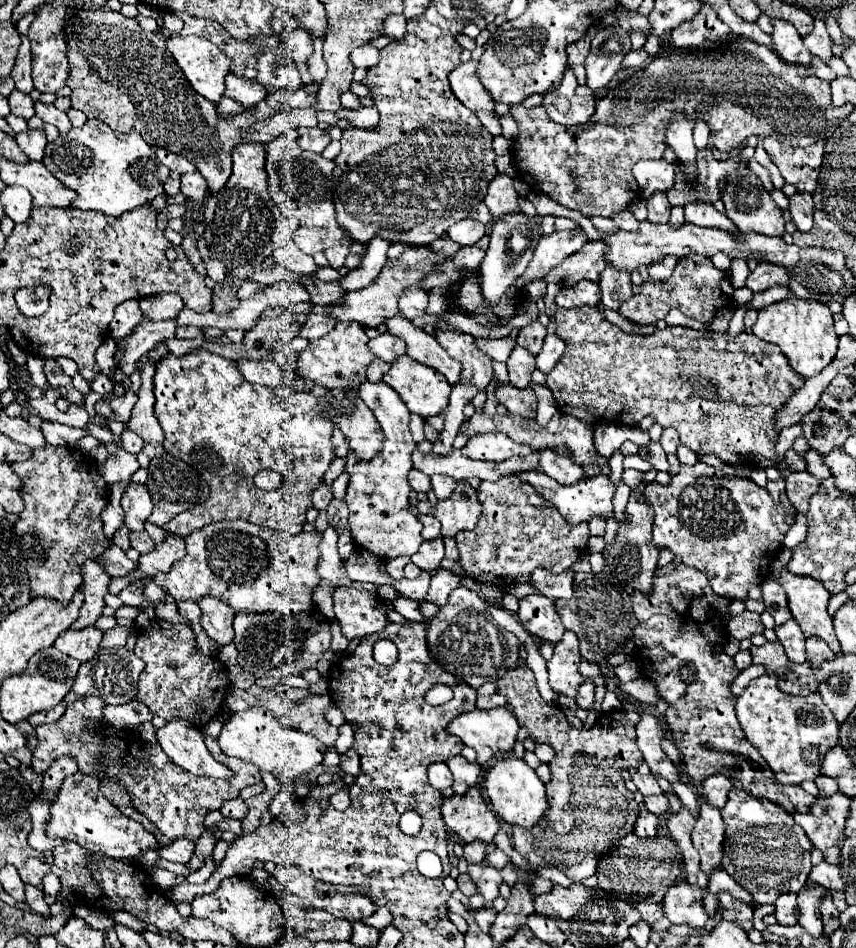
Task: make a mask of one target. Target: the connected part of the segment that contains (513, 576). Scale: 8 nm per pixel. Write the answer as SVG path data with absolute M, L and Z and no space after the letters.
M508 475L496 483L482 481L476 493L482 503L478 523L472 531L456 535L462 567L472 579L500 587L528 583L534 569L544 567L550 573L562 573L586 551L590 539L588 523L570 525L564 521L556 507L520 477Z

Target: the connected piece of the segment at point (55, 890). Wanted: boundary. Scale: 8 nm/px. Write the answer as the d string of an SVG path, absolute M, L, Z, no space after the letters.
M48 873L46 877L44 877L44 893L50 893L50 895L60 895L60 889L62 889L62 885L60 885L60 879L54 875L54 873Z

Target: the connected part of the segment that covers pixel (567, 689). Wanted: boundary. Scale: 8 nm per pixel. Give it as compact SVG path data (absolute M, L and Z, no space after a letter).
M566 631L562 641L554 645L554 655L548 661L548 673L550 673L550 687L556 695L574 697L580 683L586 679L578 673L580 663L580 651L578 651L578 639L572 631Z

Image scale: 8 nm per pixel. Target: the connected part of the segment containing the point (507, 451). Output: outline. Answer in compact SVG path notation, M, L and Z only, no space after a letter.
M504 433L474 435L464 445L464 455L466 457L482 459L482 461L506 461L512 455L528 455L528 453L532 453L532 449L512 441Z

